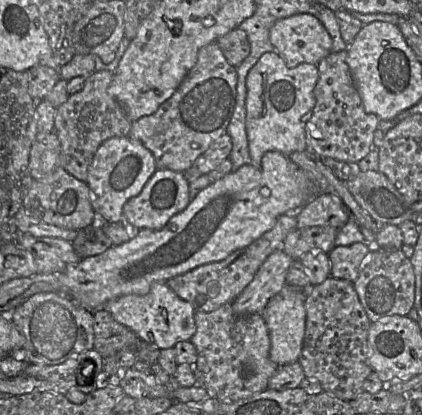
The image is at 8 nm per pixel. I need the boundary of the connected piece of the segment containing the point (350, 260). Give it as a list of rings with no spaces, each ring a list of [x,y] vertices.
[[[364,242],[333,247],[328,253],[331,266],[330,276],[354,282],[370,253],[370,245]]]

